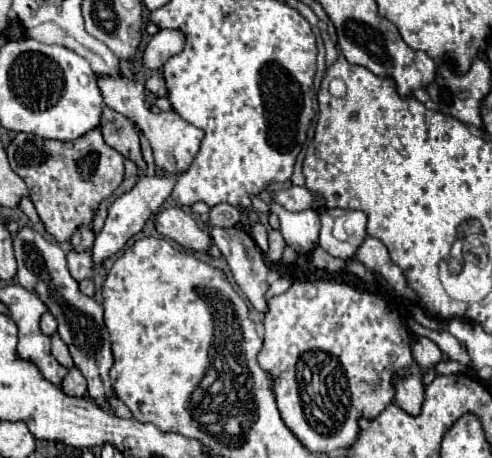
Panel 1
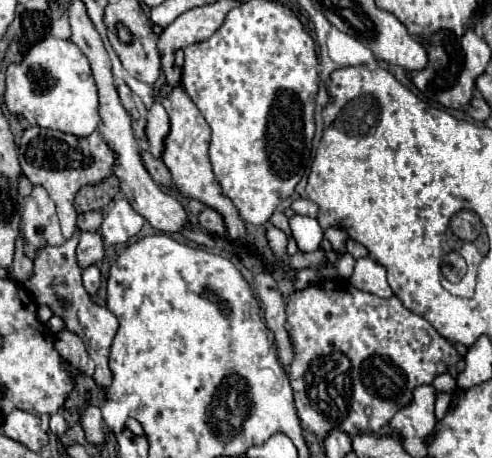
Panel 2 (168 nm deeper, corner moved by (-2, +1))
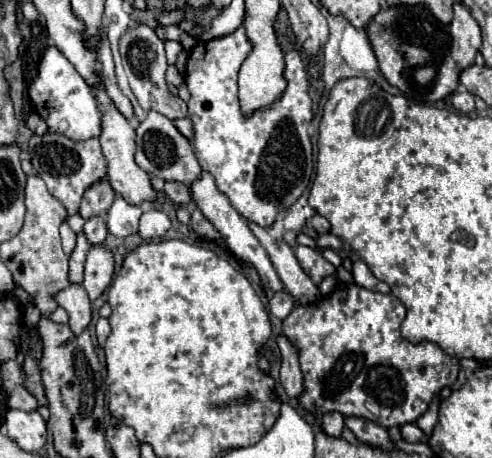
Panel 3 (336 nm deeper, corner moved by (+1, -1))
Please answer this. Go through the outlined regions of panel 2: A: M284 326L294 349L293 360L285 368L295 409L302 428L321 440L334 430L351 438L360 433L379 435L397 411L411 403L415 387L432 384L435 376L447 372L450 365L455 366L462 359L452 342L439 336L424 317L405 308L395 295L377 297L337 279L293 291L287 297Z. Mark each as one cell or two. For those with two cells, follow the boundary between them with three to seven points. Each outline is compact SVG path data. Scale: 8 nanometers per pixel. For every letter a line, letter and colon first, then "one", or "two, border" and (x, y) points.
A: one

